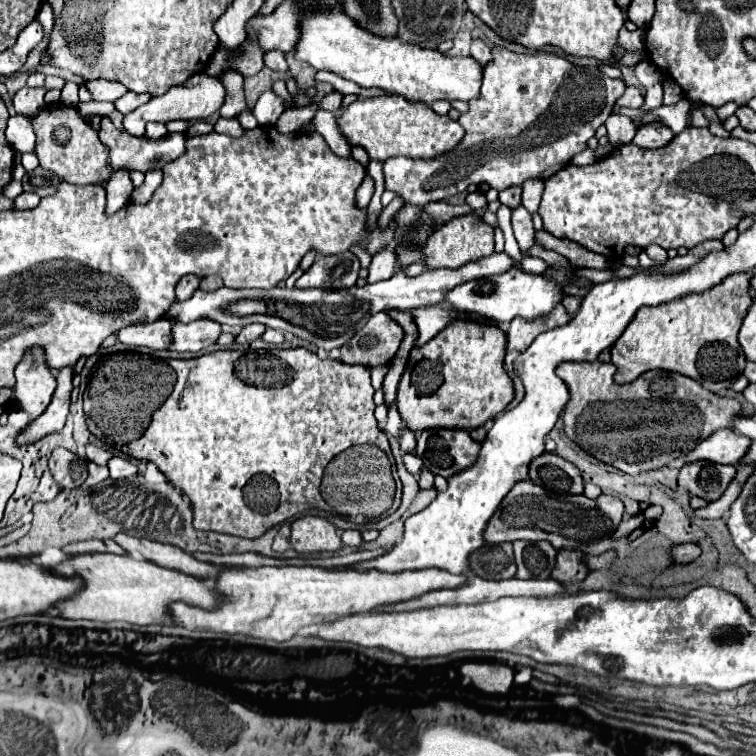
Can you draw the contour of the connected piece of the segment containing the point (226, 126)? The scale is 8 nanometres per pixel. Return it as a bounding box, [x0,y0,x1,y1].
[214,119,244,137]

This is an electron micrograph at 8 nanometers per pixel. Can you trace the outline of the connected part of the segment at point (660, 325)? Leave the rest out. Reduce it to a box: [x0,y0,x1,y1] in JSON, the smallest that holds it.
[610,273,752,393]

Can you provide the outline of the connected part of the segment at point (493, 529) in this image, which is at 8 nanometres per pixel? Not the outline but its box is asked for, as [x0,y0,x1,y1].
[484,481,624,551]

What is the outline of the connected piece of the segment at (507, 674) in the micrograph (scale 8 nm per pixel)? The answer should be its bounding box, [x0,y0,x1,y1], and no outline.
[460,661,514,695]

